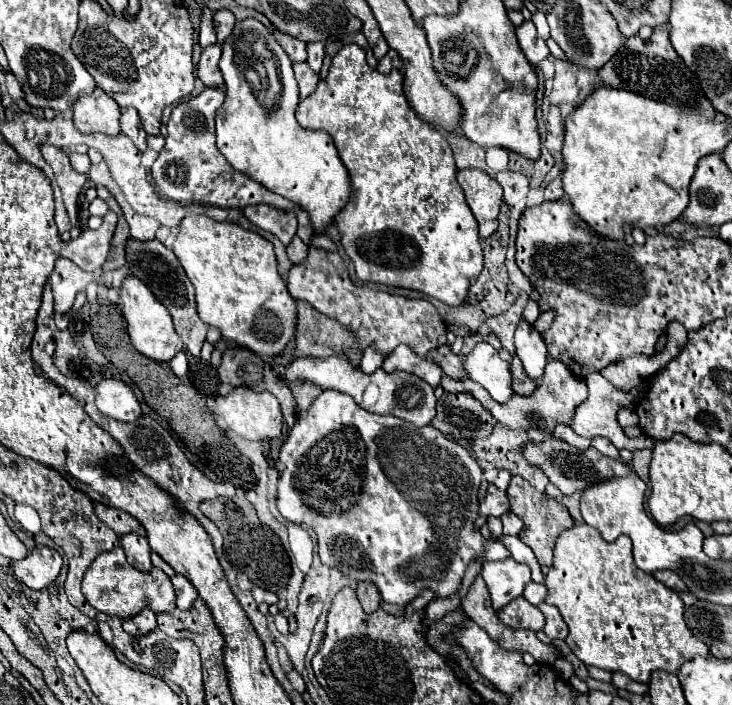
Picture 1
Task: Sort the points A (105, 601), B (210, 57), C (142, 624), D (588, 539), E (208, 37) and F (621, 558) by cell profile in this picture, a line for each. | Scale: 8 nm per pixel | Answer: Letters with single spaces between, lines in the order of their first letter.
A
B
C
D F
E

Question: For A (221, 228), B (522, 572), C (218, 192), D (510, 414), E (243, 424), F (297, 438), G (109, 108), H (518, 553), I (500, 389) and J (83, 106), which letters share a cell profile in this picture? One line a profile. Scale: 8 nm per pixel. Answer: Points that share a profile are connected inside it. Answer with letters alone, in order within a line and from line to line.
A
B
C
D
E
F
G J
H
I

